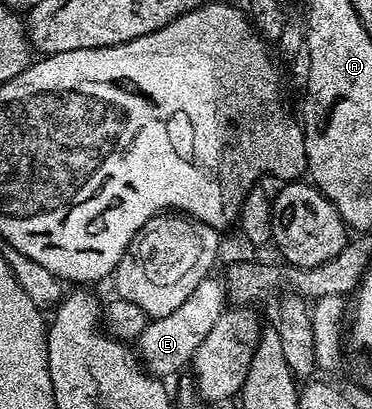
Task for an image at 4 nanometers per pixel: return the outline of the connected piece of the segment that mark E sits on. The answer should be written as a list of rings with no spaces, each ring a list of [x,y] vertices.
[[[210,275],[187,295],[187,300],[180,307],[175,307],[171,315],[154,317],[146,324],[145,329],[136,339],[135,348],[141,356],[140,364],[155,377],[169,379],[172,373],[177,373],[181,368],[188,366],[192,357],[203,341],[207,331],[219,319],[219,315],[227,308],[227,297],[219,284],[218,278]]]

